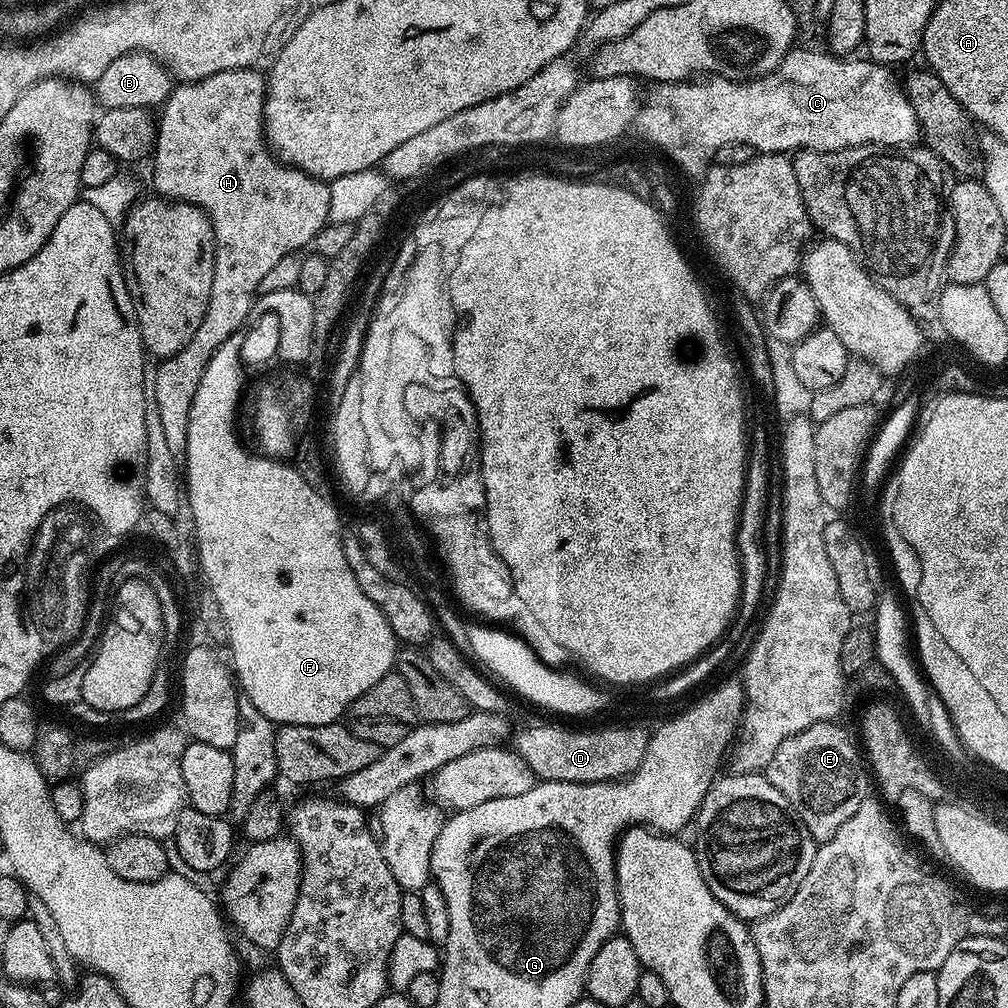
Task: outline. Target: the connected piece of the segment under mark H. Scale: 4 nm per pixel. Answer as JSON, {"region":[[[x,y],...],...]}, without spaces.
{"region":[[[254,68],[222,70],[218,74],[210,74],[210,78],[177,83],[158,112],[156,147],[150,157],[152,184],[160,191],[157,193],[161,197],[203,208],[212,223],[216,243],[214,282],[210,286],[210,302],[202,323],[198,330],[194,330],[194,338],[190,338],[178,354],[163,357],[157,363],[160,365],[156,373],[150,376],[150,399],[158,406],[166,443],[177,458],[183,457],[186,450],[194,390],[198,390],[198,382],[202,382],[202,374],[206,374],[206,366],[210,358],[214,358],[214,350],[249,323],[253,315],[252,303],[258,300],[258,282],[262,282],[262,277],[284,255],[300,252],[304,247],[307,249],[318,230],[329,223],[329,185],[306,174],[301,168],[281,162],[270,151],[264,138],[265,95],[266,76],[263,71]]]}

